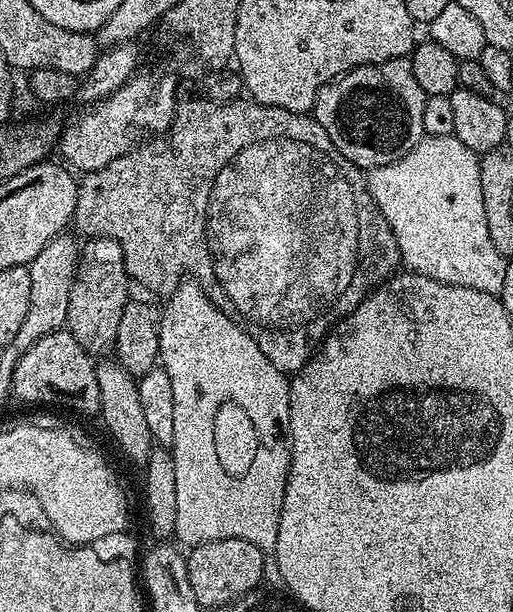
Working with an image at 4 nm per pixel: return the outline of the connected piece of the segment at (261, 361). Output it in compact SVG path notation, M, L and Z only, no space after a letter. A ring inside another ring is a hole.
M183 280L171 291L166 299L167 307L161 310L159 318L159 361L161 369L169 372L169 380L173 380L173 440L169 447L173 456L173 464L177 468L177 524L174 537L184 547L200 546L203 542L212 542L218 538L244 538L264 552L274 551L277 544L277 528L281 516L281 504L287 487L287 473L291 463L289 445L289 400L291 387L288 379L269 364L265 352L257 348L257 344L229 315L225 315L207 298L195 280Z

